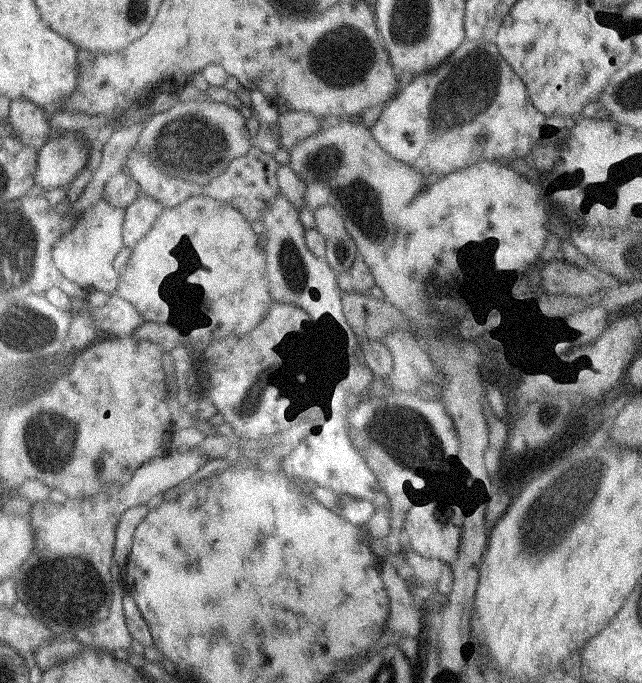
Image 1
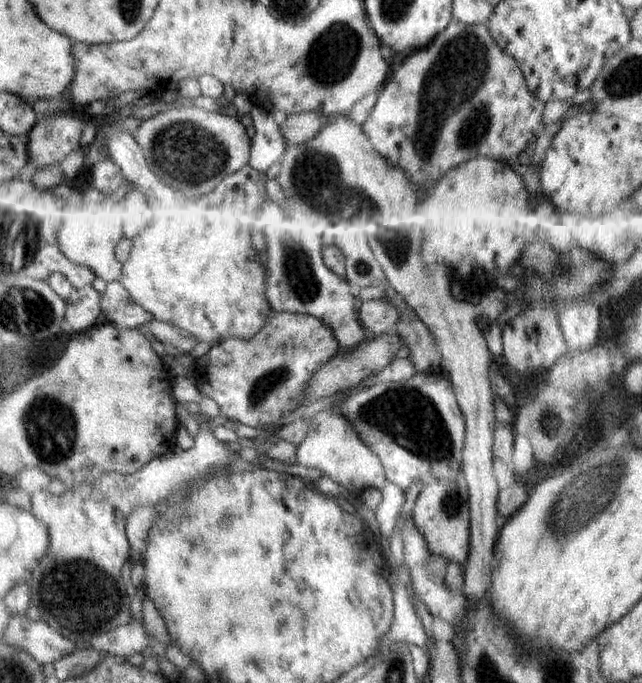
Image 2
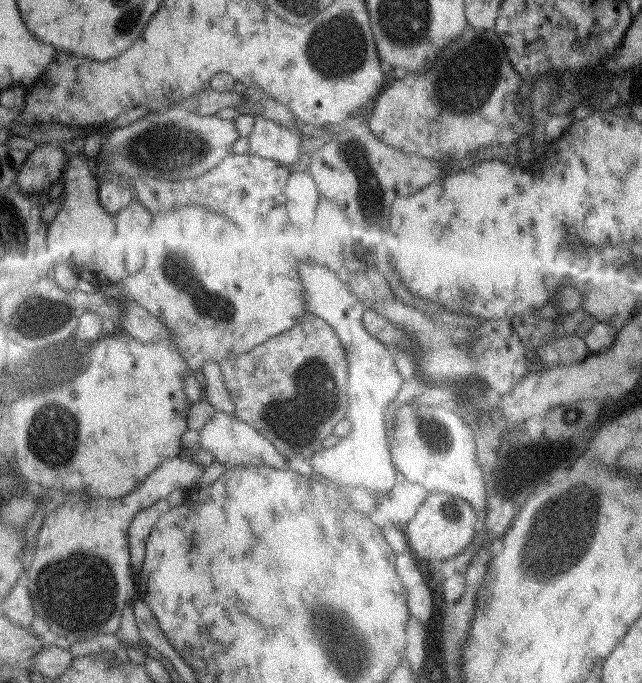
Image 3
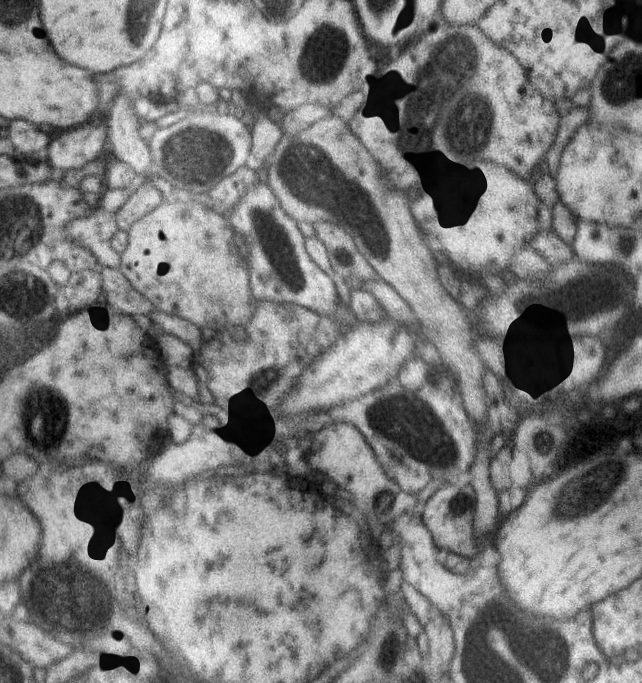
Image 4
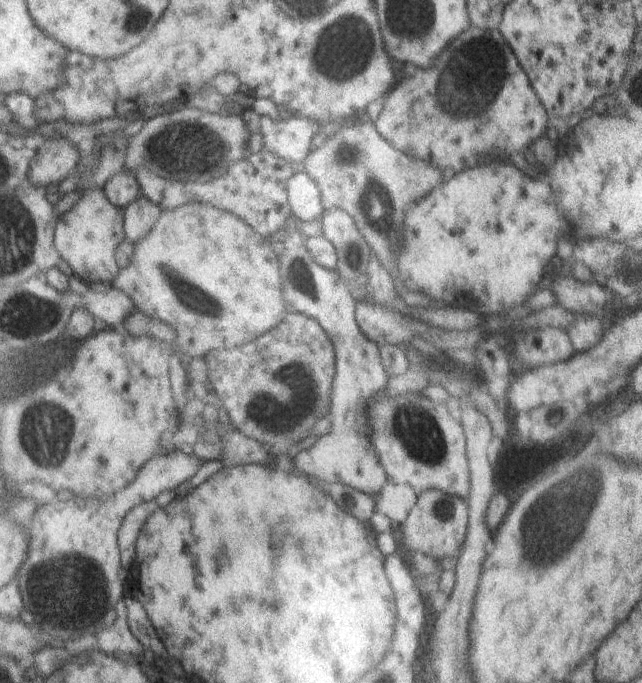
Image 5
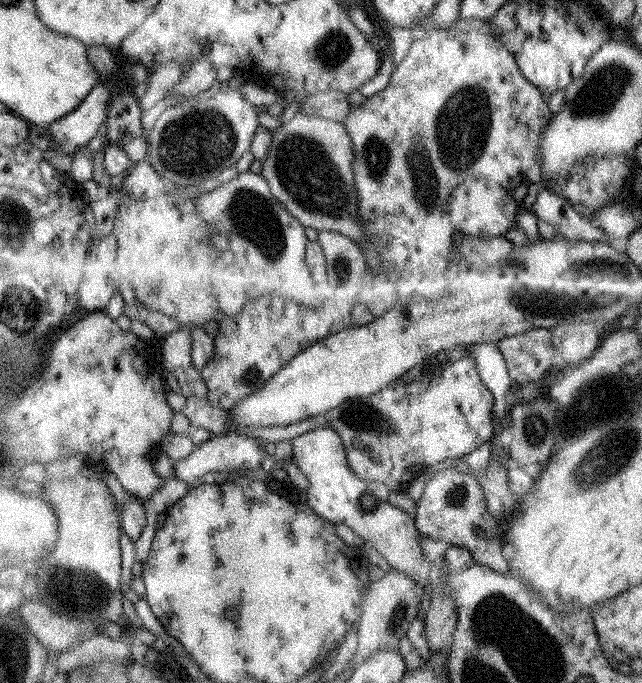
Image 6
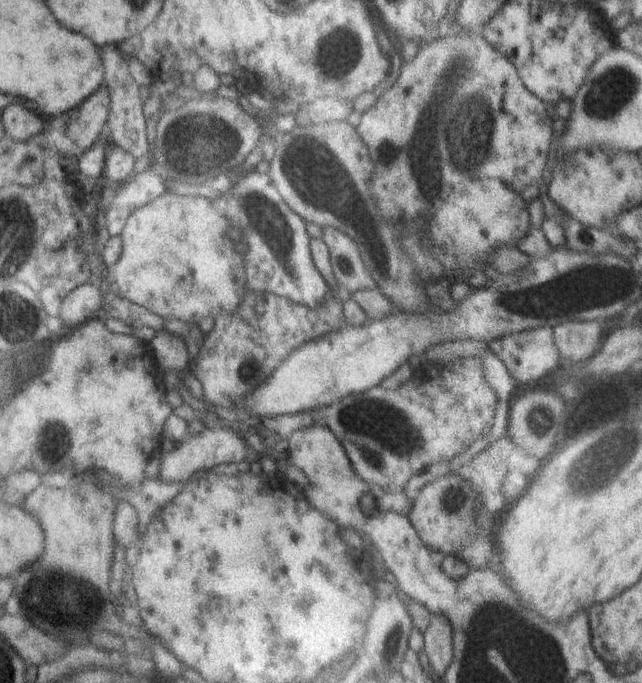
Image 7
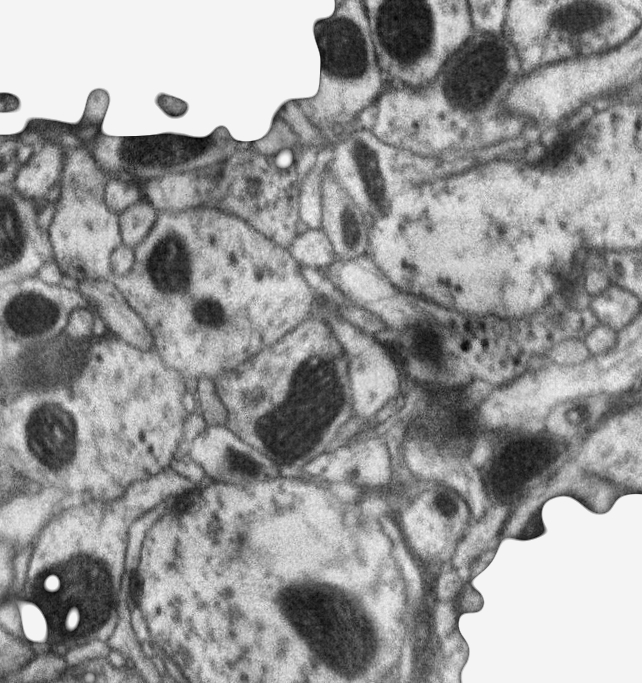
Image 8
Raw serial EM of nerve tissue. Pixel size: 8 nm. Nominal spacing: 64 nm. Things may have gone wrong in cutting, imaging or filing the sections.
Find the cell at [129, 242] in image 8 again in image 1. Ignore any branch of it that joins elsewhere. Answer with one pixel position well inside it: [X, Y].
[138, 220]

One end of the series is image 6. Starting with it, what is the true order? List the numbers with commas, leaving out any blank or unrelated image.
6, 7, 4, 2, 1, 5, 3, 8

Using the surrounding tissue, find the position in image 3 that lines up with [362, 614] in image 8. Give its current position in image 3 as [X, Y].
[371, 623]

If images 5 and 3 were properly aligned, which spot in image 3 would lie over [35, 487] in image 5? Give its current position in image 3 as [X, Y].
[43, 487]

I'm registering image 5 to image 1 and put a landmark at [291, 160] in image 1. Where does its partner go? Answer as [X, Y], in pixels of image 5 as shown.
[297, 165]

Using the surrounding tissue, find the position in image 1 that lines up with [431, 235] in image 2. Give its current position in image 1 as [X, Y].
[409, 231]

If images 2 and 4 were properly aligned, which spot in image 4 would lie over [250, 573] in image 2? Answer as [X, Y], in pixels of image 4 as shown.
[242, 575]

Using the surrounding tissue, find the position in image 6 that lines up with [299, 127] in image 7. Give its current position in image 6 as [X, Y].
[296, 126]

